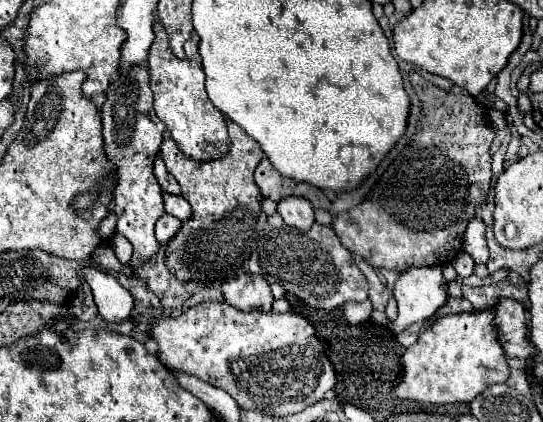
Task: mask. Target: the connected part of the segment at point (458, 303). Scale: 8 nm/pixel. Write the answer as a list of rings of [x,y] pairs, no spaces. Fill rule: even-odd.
[[[452,298],[439,308],[434,315],[433,319],[436,319],[440,316],[446,316],[446,314],[462,314],[462,312],[474,312],[472,304],[466,300],[466,298]]]

